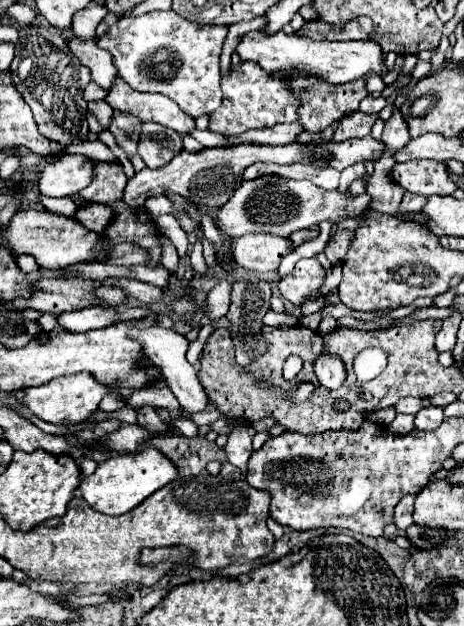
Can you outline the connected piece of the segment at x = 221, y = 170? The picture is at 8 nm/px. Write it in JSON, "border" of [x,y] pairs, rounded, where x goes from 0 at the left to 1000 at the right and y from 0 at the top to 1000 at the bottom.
{"border":[[[511,230],[511,233],[485,233],[485,236],[442,236],[425,246],[407,246],[390,240],[360,265],[338,272],[304,272],[287,284],[278,284],[269,304],[265,304],[265,323],[278,329],[304,332],[317,313],[330,310],[356,310],[360,304],[390,310],[420,326],[472,332],[485,326],[489,316],[498,316],[498,307],[524,291],[524,275],[532,265],[550,259],[593,259],[593,262],[675,262],[675,265],[700,265],[700,259],[683,259],[679,252],[649,252],[649,240],[657,230],[619,230],[619,233],[558,233],[558,230]]]}

